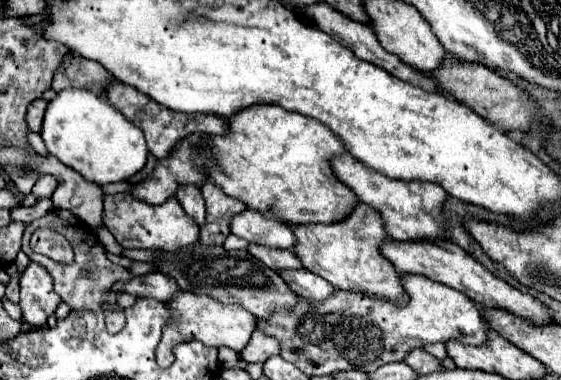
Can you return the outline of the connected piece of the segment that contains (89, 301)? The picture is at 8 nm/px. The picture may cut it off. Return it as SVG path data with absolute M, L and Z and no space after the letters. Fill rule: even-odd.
M51 210L51 212L47 212L43 218L39 218L39 220L35 220L35 222L31 222L31 224L25 226L21 250L23 250L33 262L41 264L41 266L53 276L53 280L55 280L55 292L57 292L57 294L61 296L61 300L67 302L73 310L93 310L93 312L99 312L99 310L101 310L101 304L103 304L105 300L107 300L109 304L113 304L117 310L107 312L105 326L107 326L107 332L109 332L109 334L121 332L121 328L125 326L125 314L123 314L121 308L117 306L117 302L115 302L117 292L113 292L111 286L113 286L115 282L119 282L119 280L123 280L123 282L131 280L133 274L129 274L125 268L113 264L113 262L105 256L103 244L97 240L97 236L93 234L93 230L87 228L87 224L83 224L77 216L73 216L73 214L67 212L67 210ZM37 228L51 228L51 230L63 234L63 236L69 240L69 244L73 246L73 252L75 252L73 264L59 264L59 262L53 262L51 258L47 258L47 256L35 254L35 252L29 248L29 238L31 238L33 230L37 230Z

